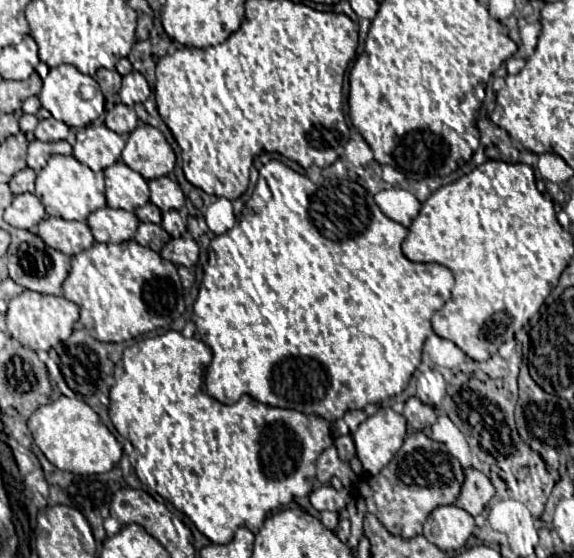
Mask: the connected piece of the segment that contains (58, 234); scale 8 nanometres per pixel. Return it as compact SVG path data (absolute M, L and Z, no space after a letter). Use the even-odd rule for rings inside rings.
M47 216L39 222L39 238L47 246L67 256L75 256L83 250L89 250L95 244L87 222L67 222L63 218L53 216Z

